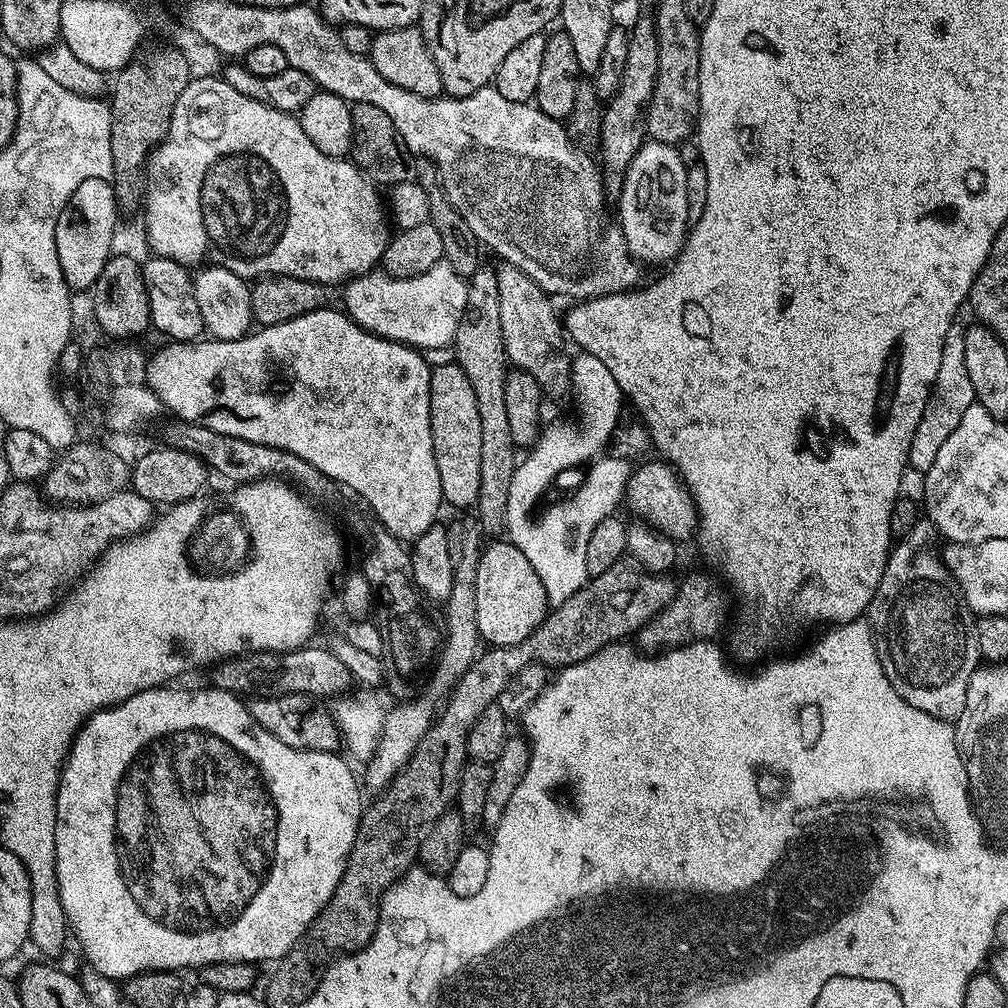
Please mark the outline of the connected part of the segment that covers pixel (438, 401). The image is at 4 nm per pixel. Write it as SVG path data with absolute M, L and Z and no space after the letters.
M459 364L435 365L430 378L430 434L434 462L438 462L438 478L442 478L444 504L453 504L456 508L471 509L478 498L482 486L482 418L478 415L478 398L474 398L474 386Z

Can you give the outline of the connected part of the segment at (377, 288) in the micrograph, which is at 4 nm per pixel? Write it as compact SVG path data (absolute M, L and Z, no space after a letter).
M447 262L430 266L430 270L417 272L415 276L393 276L383 270L373 270L351 277L343 288L343 307L361 328L385 340L395 340L397 344L406 344L417 350L444 348L447 344L449 347L455 341L460 319L468 305L468 281L459 276Z

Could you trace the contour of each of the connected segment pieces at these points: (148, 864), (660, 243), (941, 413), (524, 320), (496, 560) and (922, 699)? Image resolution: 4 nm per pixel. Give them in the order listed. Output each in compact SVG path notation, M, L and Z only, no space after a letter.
M171 686L151 688L139 696L131 696L129 700L123 700L121 704L114 704L111 708L103 708L95 712L92 717L84 721L81 729L72 741L68 749L68 758L64 761L64 767L60 774L60 789L56 792L56 877L62 886L60 897L64 913L68 919L68 927L80 939L84 947L85 956L92 962L91 967L95 971L111 977L117 982L123 981L138 972L149 970L181 970L180 968L193 968L199 970L208 964L218 962L257 962L256 960L279 961L280 957L286 955L293 948L304 931L316 921L316 915L322 911L330 902L342 874L346 870L346 862L350 850L354 846L354 838L358 834L360 817L362 815L362 803L360 804L360 788L358 776L352 773L352 768L336 752L309 752L306 748L291 748L286 742L278 742L274 734L270 734L262 726L258 726L256 719L250 714L247 703L237 693L227 692L221 688L211 686L200 689L197 692L177 692Z
M646 142L638 150L638 154L634 154L630 166L625 170L624 182L618 188L618 227L626 238L626 246L637 261L645 265L667 265L675 261L679 252L684 249L684 241L690 231L686 202L688 170L689 165L680 155L679 147L655 142Z
M954 322L946 334L946 342L942 346L942 363L938 366L938 378L932 384L926 410L922 410L918 430L914 430L914 438L910 442L908 462L913 469L916 467L920 474L927 473L928 468L934 466L934 458L938 458L938 450L942 450L946 438L954 434L954 426L962 422L962 414L966 414L966 410L970 410L970 406L976 403L974 385L970 383L970 374L966 371L964 330L963 323Z
M501 267L496 277L502 310L502 338L509 361L519 371L531 374L547 395L548 392L552 396L559 392L567 393L570 388L572 362L570 352L564 349L566 336L562 331L561 317L552 313L553 301L549 293L543 292L520 268Z
M504 538L497 539L489 548L487 545L481 551L474 603L478 605L481 641L493 648L522 642L550 611L542 578L538 578L534 566L530 566L526 559L526 554L522 554L518 546Z
M921 518L914 530L910 530L910 534L889 551L888 565L882 574L882 582L878 582L866 619L872 628L872 637L876 639L882 670L886 678L890 678L896 693L910 702L910 706L940 720L954 722L962 714L962 706L966 706L966 686L970 686L970 674L981 667L982 657L978 646L977 617L964 601L960 587L938 548L936 552L936 539L938 533L931 520Z

